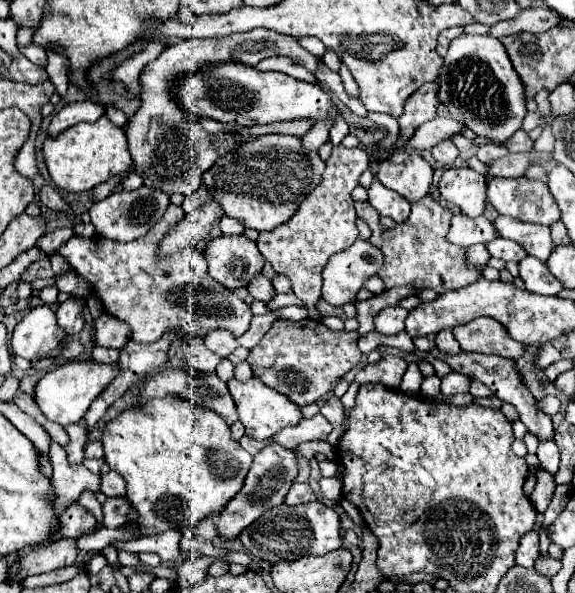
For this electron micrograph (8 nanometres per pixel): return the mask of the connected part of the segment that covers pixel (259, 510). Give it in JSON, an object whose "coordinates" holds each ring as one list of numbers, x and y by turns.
{"coordinates":[[278,443,264,447,256,457,254,463,250,467,250,473,246,477,246,485,242,487,242,493,238,493,238,497,234,497,234,501,230,501,230,505,226,505,226,509,218,515,218,533,224,539,234,539,242,529,246,529,252,521,258,519,258,515,262,515,266,509,272,509,280,503,284,503,284,497,288,493,288,489,292,487,296,475,298,475,298,453,292,449,286,449]]}

